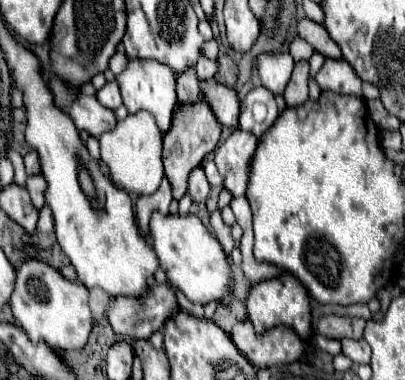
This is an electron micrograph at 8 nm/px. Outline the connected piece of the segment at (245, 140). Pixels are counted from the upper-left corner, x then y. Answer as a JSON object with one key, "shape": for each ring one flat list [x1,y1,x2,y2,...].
{"shape":[[241,128,215,150,215,164,225,178,225,188,233,196,243,196,249,180,249,164,257,150,257,138]]}

